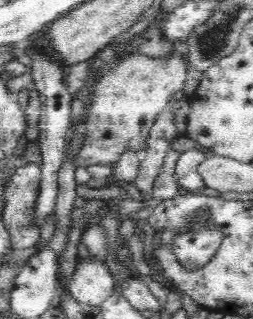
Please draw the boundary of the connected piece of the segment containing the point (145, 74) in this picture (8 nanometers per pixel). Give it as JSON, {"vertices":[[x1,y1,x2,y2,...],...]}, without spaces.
{"vertices":[[174,49,154,56,138,52,122,58,96,87,87,118,84,146,80,149,76,164,88,167,92,164,116,162,124,148,140,151,155,119,172,101,172,94,182,90,186,78,188,62]]}

